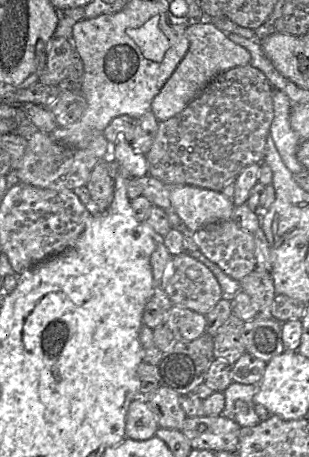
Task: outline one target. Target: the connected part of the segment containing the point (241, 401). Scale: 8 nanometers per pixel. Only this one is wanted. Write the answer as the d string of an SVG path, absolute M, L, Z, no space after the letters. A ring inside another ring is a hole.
M232 382L224 391L225 406L222 416L238 423L242 428L253 427L261 422L255 412L253 396L257 385Z

